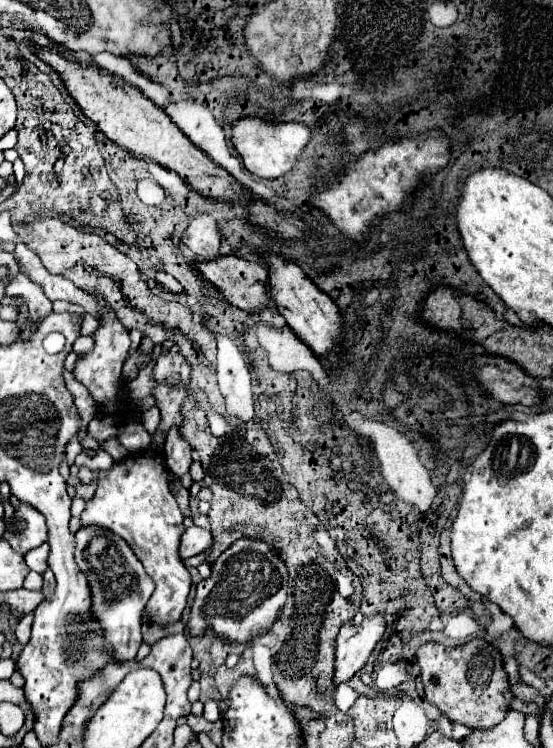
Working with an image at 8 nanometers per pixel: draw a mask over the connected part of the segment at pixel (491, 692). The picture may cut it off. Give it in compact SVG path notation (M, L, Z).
M477 637L459 647L445 647L439 641L429 641L415 651L415 663L421 669L427 699L451 721L473 729L491 729L503 721L509 711L513 695L509 693L509 679L503 671L503 657L493 643Z

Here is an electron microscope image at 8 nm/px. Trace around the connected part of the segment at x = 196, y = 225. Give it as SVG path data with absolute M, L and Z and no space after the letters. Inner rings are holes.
M195 215L181 241L197 255L215 255L221 245L221 233L211 215Z

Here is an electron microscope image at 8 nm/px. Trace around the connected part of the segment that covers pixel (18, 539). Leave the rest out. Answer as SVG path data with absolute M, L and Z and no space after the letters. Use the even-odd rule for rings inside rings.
M23 503L15 515L5 525L3 539L21 555L29 553L31 549L39 547L47 541L47 525L45 517L33 509L31 505Z

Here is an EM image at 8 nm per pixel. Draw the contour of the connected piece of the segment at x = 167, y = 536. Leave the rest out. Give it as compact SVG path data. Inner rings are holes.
M147 449L115 463L109 471L99 471L97 493L81 513L81 527L97 525L123 537L147 573L153 577L157 587L147 603L147 613L159 627L167 627L169 623L177 623L181 619L191 589L191 575L179 557L179 541L185 531L185 517L169 491L169 475L163 465L163 457Z

